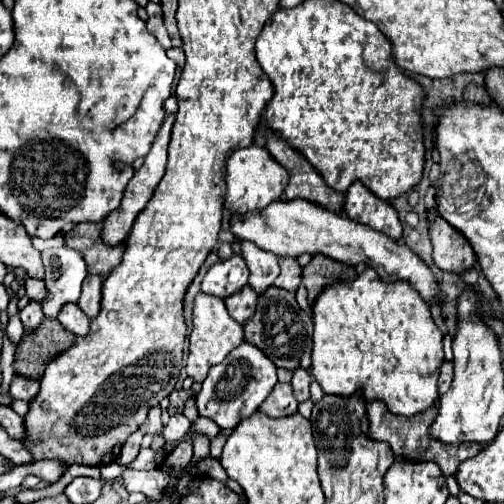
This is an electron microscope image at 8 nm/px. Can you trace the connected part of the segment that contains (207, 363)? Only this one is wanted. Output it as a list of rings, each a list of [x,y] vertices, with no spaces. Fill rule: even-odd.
[[[200,293],[194,301],[194,313],[192,313],[192,333],[190,333],[190,355],[188,355],[188,365],[186,371],[194,381],[204,381],[210,367],[218,365],[226,359],[226,355],[238,347],[244,341],[244,331],[242,325],[232,321],[232,317],[226,311],[224,301],[216,297],[208,297],[206,293]]]

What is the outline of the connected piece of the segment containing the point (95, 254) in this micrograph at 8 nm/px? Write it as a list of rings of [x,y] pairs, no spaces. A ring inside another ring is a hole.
[[[92,223],[74,225],[74,229],[66,233],[66,245],[82,253],[90,275],[106,277],[116,265],[120,265],[124,245],[118,245],[118,247],[104,245],[100,237],[100,229],[102,229],[102,223],[100,225],[92,225]]]

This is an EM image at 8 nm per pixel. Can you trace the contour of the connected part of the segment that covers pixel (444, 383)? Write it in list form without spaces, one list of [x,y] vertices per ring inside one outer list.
[[[444,361],[442,371],[440,371],[440,379],[438,379],[438,391],[440,391],[440,395],[444,395],[444,393],[450,389],[450,385],[452,385],[452,377],[454,377],[452,363],[450,363],[450,361]]]

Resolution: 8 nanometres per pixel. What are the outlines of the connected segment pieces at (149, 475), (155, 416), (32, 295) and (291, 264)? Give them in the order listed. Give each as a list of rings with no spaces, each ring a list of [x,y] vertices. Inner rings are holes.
[[[126,469],[120,479],[126,483],[128,491],[140,491],[140,493],[148,495],[152,501],[160,503],[170,475],[164,469],[152,469],[152,471]]]
[[[152,407],[148,413],[148,419],[140,425],[142,433],[162,433],[162,421],[160,421],[160,407]]]
[[[26,281],[26,297],[30,301],[42,301],[44,299],[44,281]]]
[[[282,257],[280,259],[280,275],[274,281],[274,285],[296,293],[300,287],[300,281],[302,281],[302,267],[298,265],[298,261],[294,257]]]

